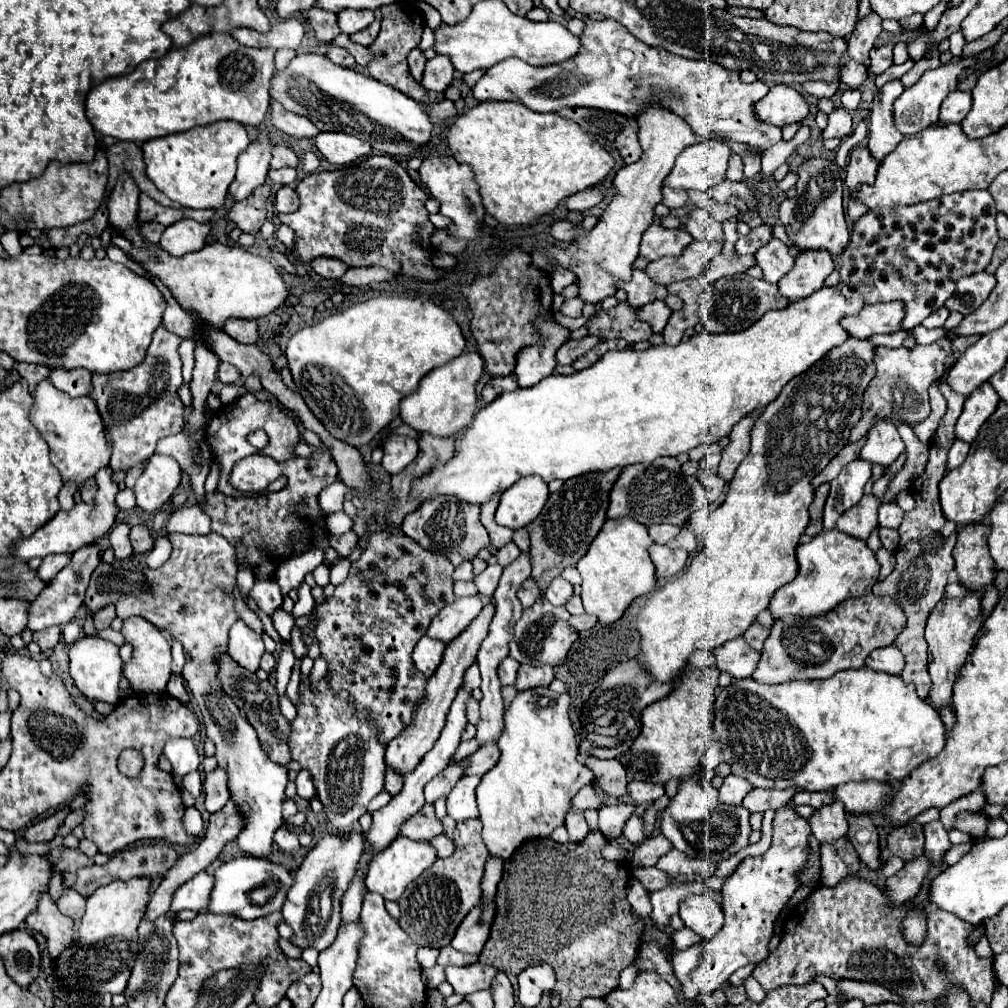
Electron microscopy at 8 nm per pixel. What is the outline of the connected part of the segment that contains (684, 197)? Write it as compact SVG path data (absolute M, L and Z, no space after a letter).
M664 187L664 197L662 197L664 205L668 205L670 209L680 209L686 207L690 203L690 197L686 191L678 191L678 189L668 189Z

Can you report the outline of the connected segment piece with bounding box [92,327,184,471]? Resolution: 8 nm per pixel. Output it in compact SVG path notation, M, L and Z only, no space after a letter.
M158 327L140 365L120 373L92 377L92 399L96 401L104 423L110 427L114 441L110 459L110 467L114 471L128 471L154 453L158 439L182 431L184 403L176 393L182 385L182 361L176 351L178 345L178 335L168 333L164 327Z

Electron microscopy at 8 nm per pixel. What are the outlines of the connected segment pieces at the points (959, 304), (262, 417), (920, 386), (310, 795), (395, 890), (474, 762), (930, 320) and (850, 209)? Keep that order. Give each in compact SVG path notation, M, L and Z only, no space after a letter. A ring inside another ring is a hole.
M986 271L964 277L958 281L956 293L946 301L946 307L950 311L960 311L962 315L970 315L986 301L986 297L994 287L996 287L996 277Z
M246 393L242 397L238 397L234 403L228 403L224 407L220 407L218 411L214 411L214 415L208 421L206 427L206 443L210 445L212 457L216 459L218 467L220 467L220 481L218 481L218 491L230 497L244 497L244 493L232 489L232 485L228 483L228 475L232 471L232 465L248 455L254 453L262 453L272 457L274 461L288 461L290 457L294 457L294 447L300 443L300 431L298 431L298 423L286 413L282 411L274 399L268 401L258 401L254 395ZM256 429L264 429L268 435L268 445L262 451L256 451L256 447L252 447L248 443L248 435Z
M942 337L930 345L914 345L912 349L898 347L898 349L888 349L888 347L876 347L874 349L874 365L876 365L876 375L870 381L868 389L864 391L864 401L862 401L862 417L860 421L852 427L848 443L854 443L862 439L870 425L874 425L876 419L888 419L894 425L910 425L914 427L916 423L924 421L930 413L930 403L928 403L928 387L940 379L946 373L946 357L952 355L952 341L948 337ZM896 389L902 389L900 399L896 397Z
M302 769L302 771L298 773L298 777L296 777L296 785L298 785L298 795L300 795L302 799L306 799L306 801L314 799L316 789L314 789L314 783L312 783L312 777L310 777L308 771Z
M396 837L384 851L380 851L370 867L368 867L368 875L366 875L366 887L374 893L380 893L386 901L398 901L400 895L404 893L404 889L416 881L422 871L426 871L432 863L436 861L436 851L430 847L430 843L426 841L412 841L412 839L404 839L404 837Z
M497 740L487 743L484 747L480 747L474 755L468 757L468 767L464 769L464 775L482 777L496 765L498 757L500 757L500 751L498 751Z
M940 307L940 309L936 309L934 313L930 313L924 321L922 321L922 325L926 327L926 329L934 329L934 327L944 327L944 321L946 321L946 317L950 315L950 311L946 309L946 307Z
M851 199L847 206L847 215L852 222L855 222L868 210L868 207L866 207L864 204L861 204L860 201L854 201L854 199Z

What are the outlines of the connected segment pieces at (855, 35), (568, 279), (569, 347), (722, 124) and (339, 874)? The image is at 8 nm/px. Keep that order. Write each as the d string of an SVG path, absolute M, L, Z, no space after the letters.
M876 13L866 15L856 23L856 29L848 37L848 55L856 61L868 61L868 51L882 33L882 19Z
M556 265L550 273L552 277L552 287L554 287L554 293L560 293L560 289L564 289L566 285L574 283L576 281L576 273L572 273L570 269L562 269L560 265Z
M586 335L584 339L580 341L566 341L558 353L556 353L556 361L558 365L572 365L580 355L584 355L588 349L596 347L600 343L598 337L592 337L592 335Z
M604 19L586 21L584 49L568 65L550 65L548 69L532 67L520 59L508 59L484 73L472 89L474 99L484 101L520 101L532 111L548 113L564 107L592 107L636 115L644 101L664 101L668 109L680 113L702 137L730 137L756 149L766 151L782 140L782 130L752 117L752 105L770 89L764 81L742 83L736 71L724 69L710 61L684 59L666 49L650 47L636 39L624 25Z
M350 831L344 837L326 835L316 843L312 851L306 853L302 865L298 867L298 871L294 871L294 883L282 907L284 921L294 931L290 939L292 945L300 949L314 947L318 951L324 951L334 943L338 935L338 925L340 925L340 897L344 895L344 889L348 887L348 881L356 871L360 849L364 849L362 833Z

